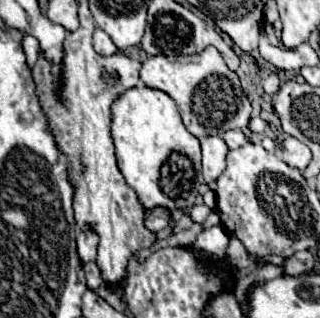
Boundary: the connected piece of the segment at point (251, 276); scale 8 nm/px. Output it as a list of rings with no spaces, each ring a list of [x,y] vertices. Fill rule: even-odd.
[[[232,238],[230,240],[228,256],[232,260],[232,270],[234,270],[236,278],[240,280],[238,290],[236,290],[236,296],[238,296],[240,302],[246,300],[246,294],[248,294],[248,290],[254,284],[272,280],[272,278],[276,278],[276,276],[280,276],[284,272],[282,266],[262,262],[260,256],[248,254],[248,250],[244,250],[244,244],[238,238]]]

